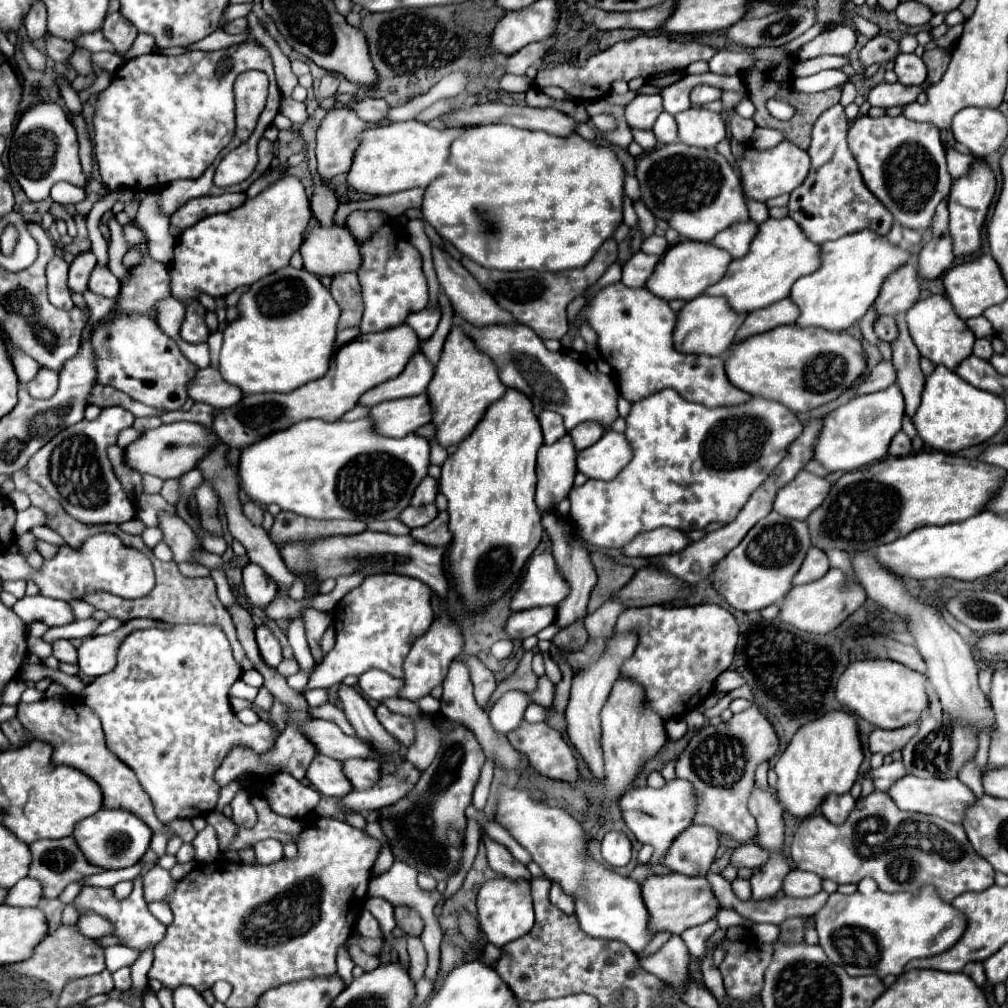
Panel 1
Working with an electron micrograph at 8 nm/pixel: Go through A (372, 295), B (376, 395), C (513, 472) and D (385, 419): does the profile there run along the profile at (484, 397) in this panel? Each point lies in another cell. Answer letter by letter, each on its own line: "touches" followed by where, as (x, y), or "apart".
A: apart
B: touches (430, 379)
C: touches (482, 416)
D: touches (431, 406)

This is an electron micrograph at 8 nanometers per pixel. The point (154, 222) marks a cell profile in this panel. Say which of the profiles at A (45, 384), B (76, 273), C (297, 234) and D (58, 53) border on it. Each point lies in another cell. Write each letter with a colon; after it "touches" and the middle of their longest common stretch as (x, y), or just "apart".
A: apart
B: apart
C: touches (172, 252)
D: apart

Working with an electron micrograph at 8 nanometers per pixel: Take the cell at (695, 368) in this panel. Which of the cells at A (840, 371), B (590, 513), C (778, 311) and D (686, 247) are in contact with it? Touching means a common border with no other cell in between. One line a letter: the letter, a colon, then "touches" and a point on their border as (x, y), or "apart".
A: touches (730, 381)
B: touches (691, 401)
C: apart
D: touches (656, 295)

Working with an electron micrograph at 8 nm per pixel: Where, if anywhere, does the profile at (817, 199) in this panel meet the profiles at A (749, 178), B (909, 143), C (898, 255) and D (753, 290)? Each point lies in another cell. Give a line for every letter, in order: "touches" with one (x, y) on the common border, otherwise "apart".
A: touches (806, 175)
B: touches (862, 176)
C: touches (855, 231)
D: touches (804, 231)

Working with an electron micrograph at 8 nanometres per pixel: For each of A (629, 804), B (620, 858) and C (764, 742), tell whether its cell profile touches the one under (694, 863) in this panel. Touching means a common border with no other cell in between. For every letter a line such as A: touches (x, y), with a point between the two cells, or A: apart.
A: touches (673, 842)
B: apart
C: touches (708, 826)

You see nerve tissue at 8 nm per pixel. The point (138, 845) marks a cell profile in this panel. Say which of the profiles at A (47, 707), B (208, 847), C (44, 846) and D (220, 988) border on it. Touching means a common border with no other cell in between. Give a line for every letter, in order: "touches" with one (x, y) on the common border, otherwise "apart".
A: touches (134, 814)
B: apart
C: touches (84, 854)
D: apart

